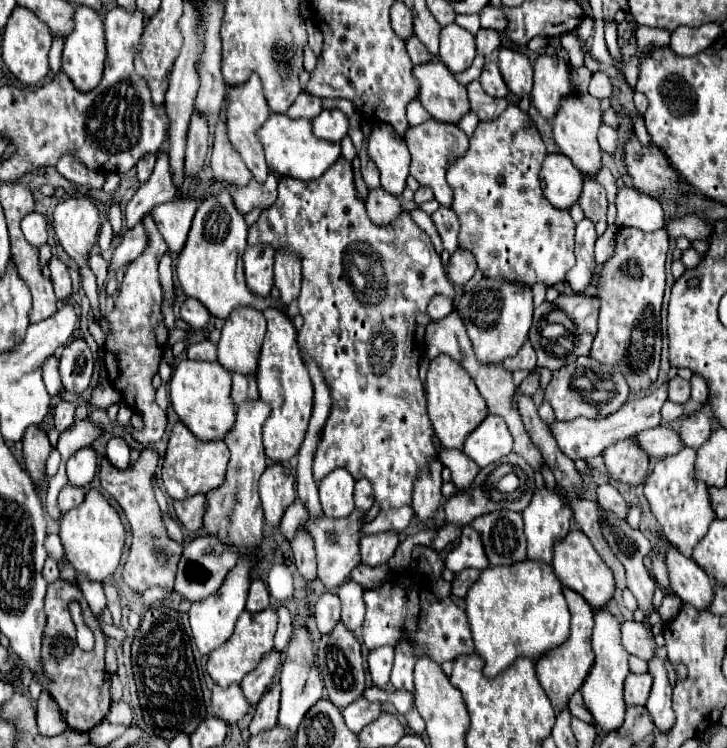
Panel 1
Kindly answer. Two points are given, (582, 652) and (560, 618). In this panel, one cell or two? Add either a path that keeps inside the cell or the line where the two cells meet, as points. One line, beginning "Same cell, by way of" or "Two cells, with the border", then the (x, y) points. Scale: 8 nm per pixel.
Two cells, with the border (535, 661), (542, 654), (556, 648), (559, 643), (564, 643), (570, 635), (571, 612), (563, 593), (563, 587)

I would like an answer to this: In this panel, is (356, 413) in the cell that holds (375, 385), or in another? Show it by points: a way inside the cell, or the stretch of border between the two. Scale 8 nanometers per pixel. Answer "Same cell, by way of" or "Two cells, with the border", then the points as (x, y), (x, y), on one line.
Same cell, by way of (365, 401)

